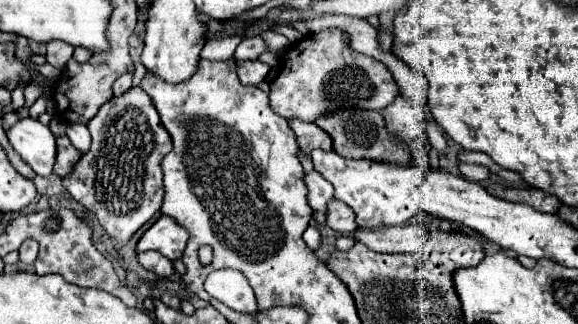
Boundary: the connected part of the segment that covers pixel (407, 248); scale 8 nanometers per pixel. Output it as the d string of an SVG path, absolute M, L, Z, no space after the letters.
M417 223L383 229L363 229L355 239L377 253L415 253L429 241L429 229Z

